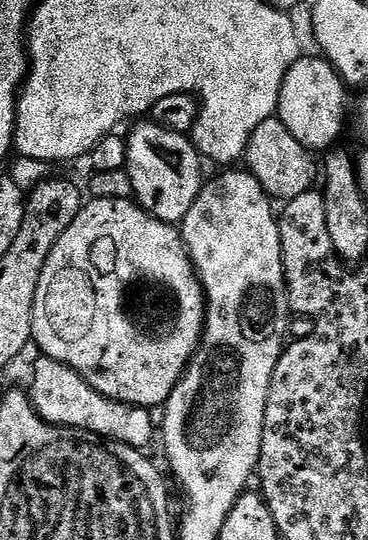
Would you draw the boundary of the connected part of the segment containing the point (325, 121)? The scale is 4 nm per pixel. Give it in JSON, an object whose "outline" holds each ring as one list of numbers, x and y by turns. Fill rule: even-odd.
{"outline":[[298,57,287,72,281,85,281,95,277,101,276,117,310,152,325,152,334,145,333,141,341,134,341,121,345,118,345,93,347,87,341,81,336,68,324,57],[330,145,330,146,329,146],[329,146,329,147,328,147]]}

